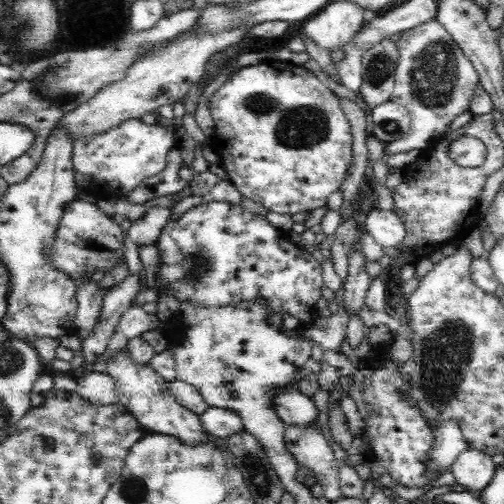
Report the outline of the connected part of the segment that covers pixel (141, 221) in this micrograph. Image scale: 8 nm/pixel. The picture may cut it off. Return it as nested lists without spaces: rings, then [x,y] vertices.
[[[152,206],[139,219],[132,222],[127,234],[134,244],[156,245],[158,234],[162,234],[166,222],[171,218],[171,210],[168,207]]]

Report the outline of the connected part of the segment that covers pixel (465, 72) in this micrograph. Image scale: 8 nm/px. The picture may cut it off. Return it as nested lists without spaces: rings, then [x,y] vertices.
[[[436,19],[405,30],[396,45],[399,61],[395,70],[395,85],[389,99],[406,107],[411,122],[409,131],[402,138],[388,143],[387,156],[402,154],[414,148],[423,151],[430,147],[442,137],[446,126],[456,120],[456,116],[468,110],[479,83],[472,61]]]

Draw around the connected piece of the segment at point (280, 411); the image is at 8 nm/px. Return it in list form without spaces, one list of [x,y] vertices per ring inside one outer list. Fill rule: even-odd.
[[[297,386],[283,389],[278,397],[272,398],[276,416],[280,417],[284,424],[296,426],[314,426],[318,424],[318,409],[312,398],[302,394]]]

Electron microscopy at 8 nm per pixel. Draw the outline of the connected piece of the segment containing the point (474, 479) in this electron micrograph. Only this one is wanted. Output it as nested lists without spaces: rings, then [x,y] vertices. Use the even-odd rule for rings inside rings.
[[[471,448],[463,450],[457,456],[450,471],[456,479],[456,484],[464,486],[468,492],[473,490],[470,494],[474,496],[477,491],[484,490],[490,484],[496,467],[490,455]]]

